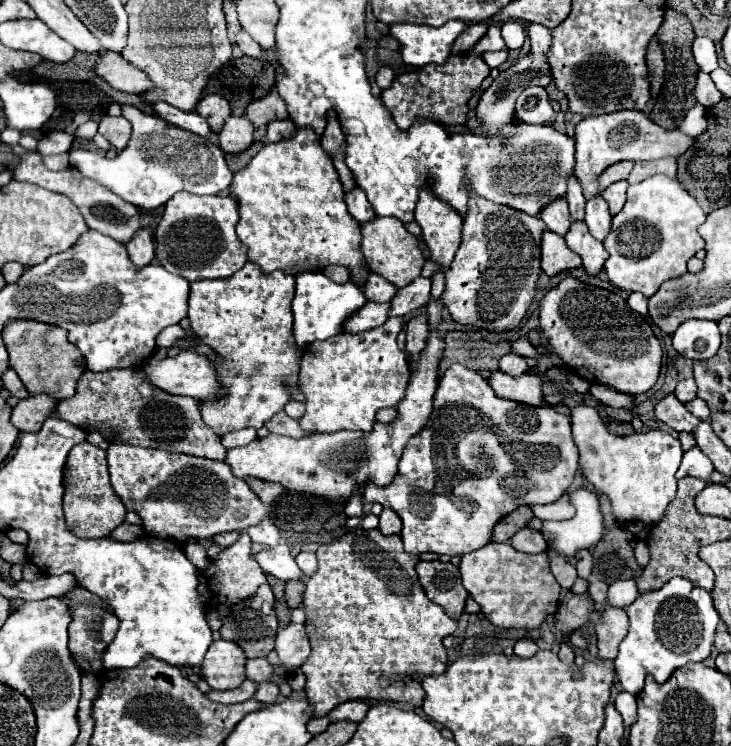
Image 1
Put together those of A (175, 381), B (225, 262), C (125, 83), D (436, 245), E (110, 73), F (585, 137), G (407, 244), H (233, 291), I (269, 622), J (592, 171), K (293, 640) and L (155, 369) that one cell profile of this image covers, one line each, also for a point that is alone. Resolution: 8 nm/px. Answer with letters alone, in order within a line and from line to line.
A L
B
C E
D
F J
G
H
I
K

